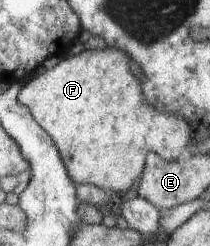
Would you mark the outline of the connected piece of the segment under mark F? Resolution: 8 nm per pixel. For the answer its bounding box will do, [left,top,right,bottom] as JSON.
[16,46,191,193]

